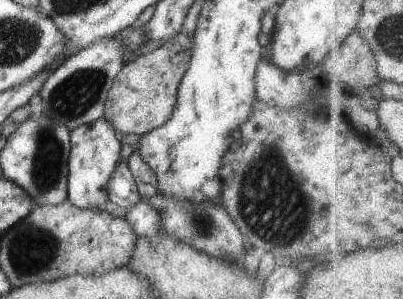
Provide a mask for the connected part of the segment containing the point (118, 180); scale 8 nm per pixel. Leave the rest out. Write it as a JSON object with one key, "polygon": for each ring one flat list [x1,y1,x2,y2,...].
{"polygon":[[122,160,110,177,107,192,109,200,118,204,120,208,131,209,138,201,142,200,134,175]]}

